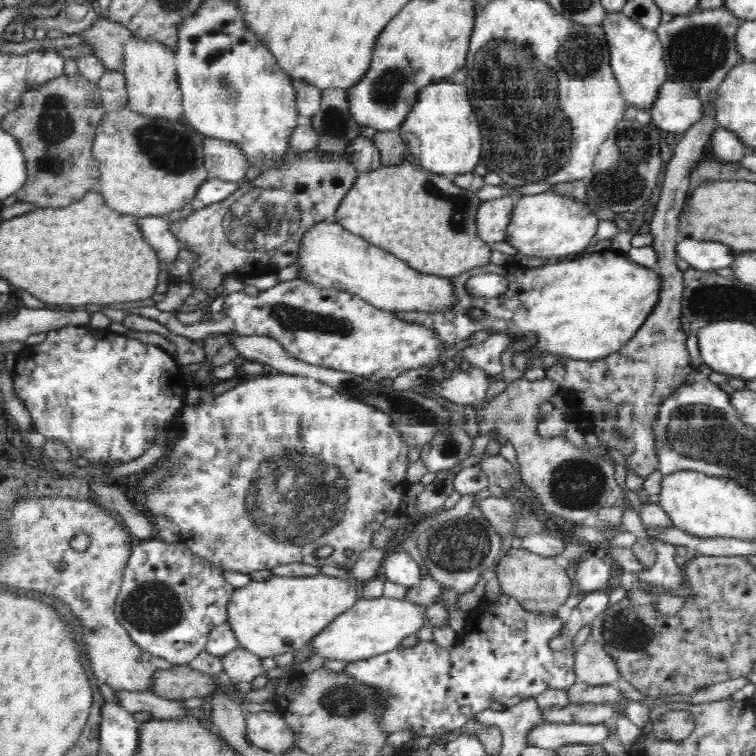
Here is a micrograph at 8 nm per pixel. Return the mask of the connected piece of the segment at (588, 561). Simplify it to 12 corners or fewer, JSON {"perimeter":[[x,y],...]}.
{"perimeter":[[583,556],[571,577],[579,593],[602,591],[612,568]]}

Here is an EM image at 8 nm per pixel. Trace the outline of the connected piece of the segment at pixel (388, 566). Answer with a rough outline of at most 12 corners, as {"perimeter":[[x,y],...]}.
{"perimeter":[[408,552],[390,553],[381,577],[408,589],[422,580]]}

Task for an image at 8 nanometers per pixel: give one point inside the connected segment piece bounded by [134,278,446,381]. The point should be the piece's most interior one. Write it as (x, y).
(328, 327)

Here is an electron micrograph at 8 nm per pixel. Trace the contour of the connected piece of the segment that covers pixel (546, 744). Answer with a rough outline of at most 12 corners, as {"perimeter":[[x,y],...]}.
{"perimeter":[[552,724],[530,730],[527,746],[601,744],[608,727]]}

